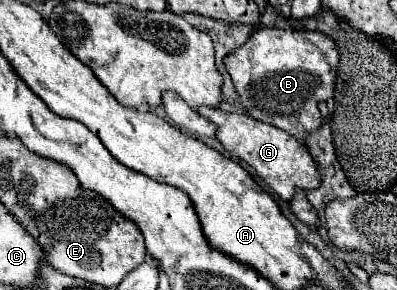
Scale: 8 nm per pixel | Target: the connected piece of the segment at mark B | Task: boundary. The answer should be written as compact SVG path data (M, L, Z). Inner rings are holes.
M269 27L253 31L241 47L225 57L225 69L231 75L245 113L261 123L287 131L301 143L305 143L309 133L321 129L323 119L317 103L333 95L337 63L337 47L327 35ZM325 55L333 55L333 69Z

